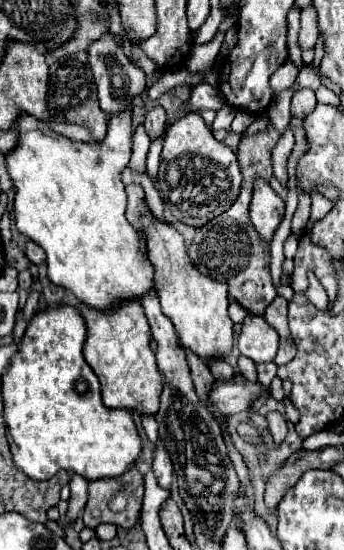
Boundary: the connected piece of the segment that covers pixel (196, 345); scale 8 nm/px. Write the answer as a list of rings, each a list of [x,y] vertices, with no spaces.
[[[128,185],[126,191],[128,191],[126,217],[134,227],[144,231],[148,239],[150,263],[156,267],[156,271],[164,271],[164,275],[156,279],[162,313],[174,323],[176,335],[182,347],[192,349],[204,361],[224,359],[226,355],[230,355],[234,347],[234,323],[226,311],[228,309],[228,287],[196,271],[196,267],[188,259],[184,239],[176,229],[156,219],[150,211],[144,211],[144,215],[138,215],[140,203],[144,201],[144,191],[140,185]]]

